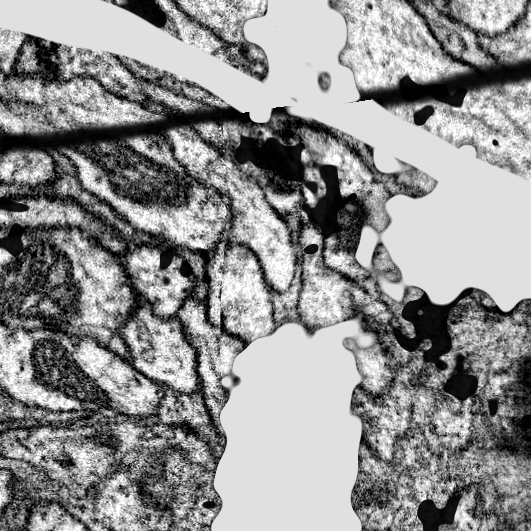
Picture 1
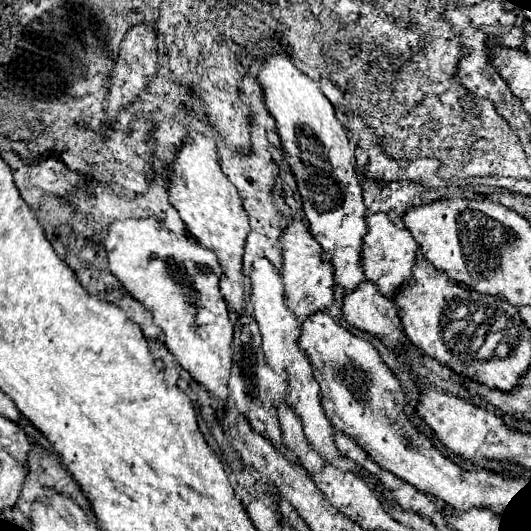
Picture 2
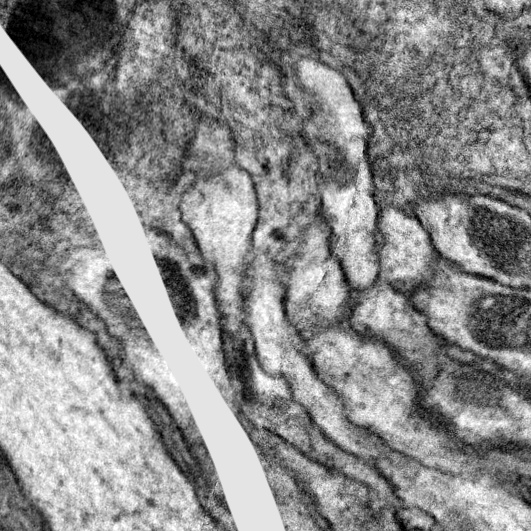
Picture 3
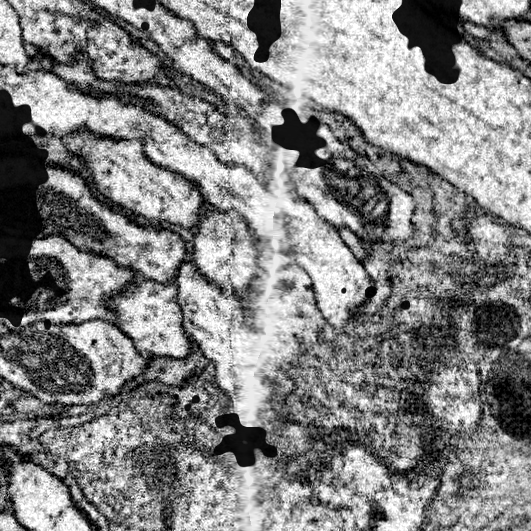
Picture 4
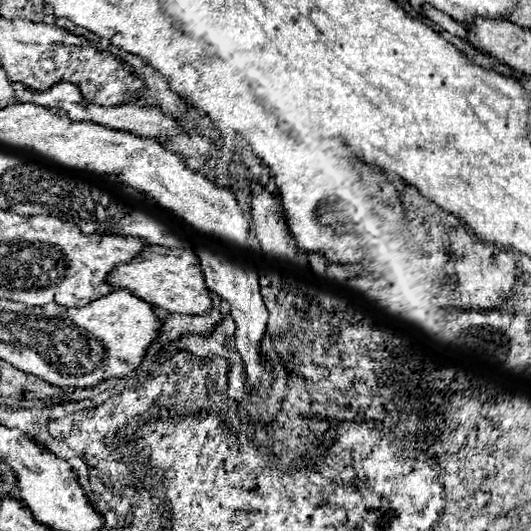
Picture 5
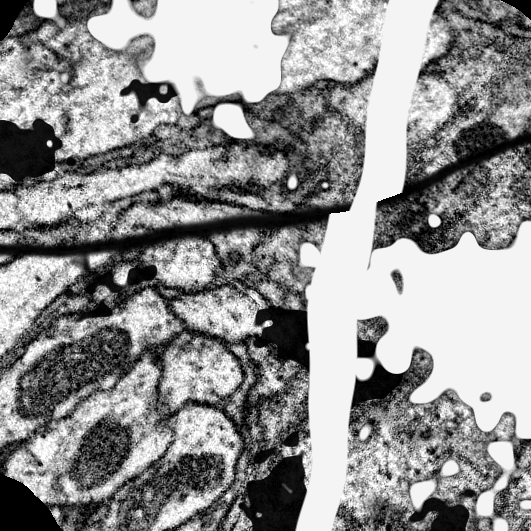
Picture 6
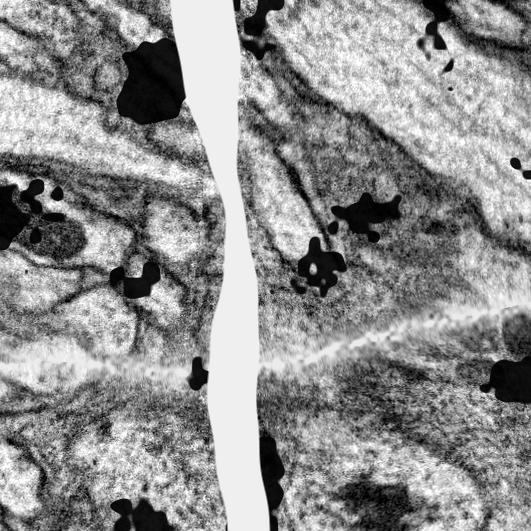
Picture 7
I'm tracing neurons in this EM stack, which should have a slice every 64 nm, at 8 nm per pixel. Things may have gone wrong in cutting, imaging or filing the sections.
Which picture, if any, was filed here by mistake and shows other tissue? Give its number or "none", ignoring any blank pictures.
none

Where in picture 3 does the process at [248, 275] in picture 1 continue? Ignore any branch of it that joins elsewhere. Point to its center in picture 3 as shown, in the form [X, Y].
[316, 294]

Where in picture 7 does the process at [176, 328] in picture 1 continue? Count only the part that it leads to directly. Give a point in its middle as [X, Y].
[101, 317]

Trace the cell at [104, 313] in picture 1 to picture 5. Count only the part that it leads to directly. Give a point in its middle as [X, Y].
[37, 260]

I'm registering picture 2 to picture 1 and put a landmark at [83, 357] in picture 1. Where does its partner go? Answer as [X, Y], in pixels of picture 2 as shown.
[450, 251]

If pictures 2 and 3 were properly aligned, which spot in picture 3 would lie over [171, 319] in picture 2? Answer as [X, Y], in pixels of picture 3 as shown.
[127, 333]

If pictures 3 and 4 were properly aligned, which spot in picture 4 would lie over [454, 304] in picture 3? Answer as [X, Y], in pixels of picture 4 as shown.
[94, 286]

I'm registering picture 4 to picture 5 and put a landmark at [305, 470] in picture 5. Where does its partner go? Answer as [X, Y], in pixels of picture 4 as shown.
[290, 465]

